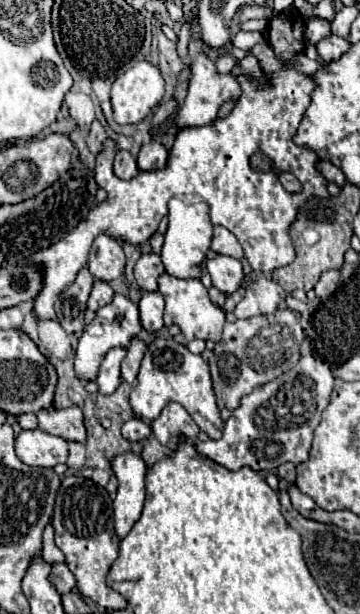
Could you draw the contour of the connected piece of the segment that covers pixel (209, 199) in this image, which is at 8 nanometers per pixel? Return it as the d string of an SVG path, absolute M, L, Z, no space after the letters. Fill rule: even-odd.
M282 67L278 73L268 75L268 79L270 81L266 85L258 85L258 83L248 81L248 79L244 79L240 75L238 81L242 85L242 97L238 97L236 107L232 109L232 113L226 119L216 119L216 121L212 121L210 125L204 125L204 127L182 129L176 135L174 147L170 149L168 165L164 169L160 169L160 171L138 173L136 177L132 177L128 181L118 179L114 175L112 168L116 154L113 148L115 148L116 143L112 139L106 141L104 151L96 157L96 169L94 169L96 171L96 183L108 193L106 201L96 205L96 207L92 207L88 211L86 219L82 219L58 243L54 243L48 249L40 249L40 251L30 255L30 263L38 265L40 275L42 275L42 289L34 299L34 313L36 313L38 321L56 319L54 303L58 301L60 293L70 283L74 283L78 271L86 267L90 245L98 235L104 233L104 235L110 235L114 239L122 239L122 241L132 243L132 245L140 245L140 243L148 241L150 235L158 229L160 219L168 213L168 201L174 195L188 195L188 193L200 195L210 205L212 223L214 225L222 225L222 227L226 227L228 231L232 231L236 235L236 239L240 241L240 245L244 249L244 257L248 259L250 267L256 273L268 273L268 271L274 271L274 269L284 267L284 265L294 261L294 247L292 247L292 241L290 241L290 235L288 235L288 227L294 221L298 207L304 201L308 201L310 197L328 197L326 179L316 169L318 155L314 151L310 151L310 149L302 149L302 147L294 145L294 141L292 141L292 137L294 137L294 133L298 129L298 123L300 123L306 107L310 105L310 91L314 89L314 81L312 81L312 77L302 75L296 69L288 69L288 67ZM256 151L266 153L272 159L272 163L276 165L276 169L294 173L294 177L302 185L302 191L300 193L288 193L280 185L280 181L278 181L278 177L274 173L258 173L258 171L254 171L250 167L250 155L256 153Z

